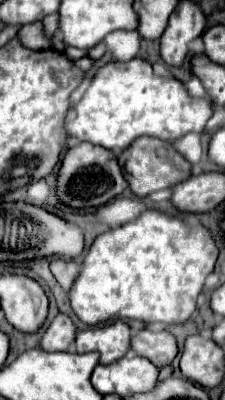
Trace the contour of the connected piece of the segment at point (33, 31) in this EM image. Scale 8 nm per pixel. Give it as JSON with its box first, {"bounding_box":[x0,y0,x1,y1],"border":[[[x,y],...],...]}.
{"bounding_box":[18,22,52,50],"border":[[[32,22],[32,24],[22,26],[22,30],[18,32],[18,38],[22,40],[24,46],[28,46],[32,50],[46,50],[52,46],[52,36],[44,34],[42,22]]]}

